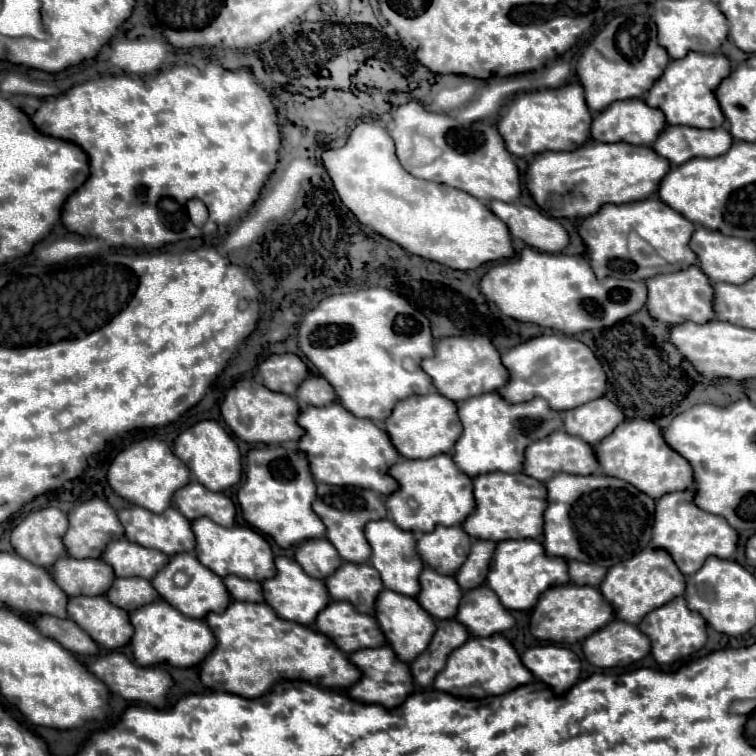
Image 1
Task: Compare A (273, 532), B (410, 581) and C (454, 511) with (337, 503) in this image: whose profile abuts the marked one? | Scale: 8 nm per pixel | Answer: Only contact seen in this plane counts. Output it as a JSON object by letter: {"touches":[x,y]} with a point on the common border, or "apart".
{"A":{"touches":[313,501]},"B":{"touches":[365,536]},"C":{"touches":[385,507]}}

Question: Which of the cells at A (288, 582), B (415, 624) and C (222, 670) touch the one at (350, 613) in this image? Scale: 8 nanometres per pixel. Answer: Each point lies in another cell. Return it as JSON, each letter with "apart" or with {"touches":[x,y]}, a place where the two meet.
{"A":{"touches":[319,612]},"B":{"touches":[379,628]},"C":{"touches":[330,640]}}

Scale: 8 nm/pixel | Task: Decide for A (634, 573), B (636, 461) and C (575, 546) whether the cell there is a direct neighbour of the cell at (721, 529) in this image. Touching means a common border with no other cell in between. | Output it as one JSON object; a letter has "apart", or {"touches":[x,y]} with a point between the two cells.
{"A":{"touches":[671,558]},"B":{"touches":[671,492]},"C":{"touches":[652,523]}}

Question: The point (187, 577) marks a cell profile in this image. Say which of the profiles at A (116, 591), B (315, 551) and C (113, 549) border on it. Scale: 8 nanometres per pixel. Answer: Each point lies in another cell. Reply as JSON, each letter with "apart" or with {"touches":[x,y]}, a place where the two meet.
{"A":{"touches":[154,588]},"B":"apart","C":{"touches":[159,568]}}

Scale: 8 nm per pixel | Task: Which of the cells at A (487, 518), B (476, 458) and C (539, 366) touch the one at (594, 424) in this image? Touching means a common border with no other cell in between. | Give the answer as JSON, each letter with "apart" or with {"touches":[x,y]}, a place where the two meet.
{"A":"apart","B":{"touches":[562,420]},"C":{"touches":[582,403]}}

